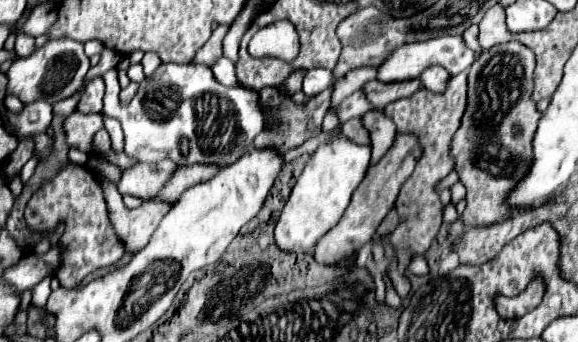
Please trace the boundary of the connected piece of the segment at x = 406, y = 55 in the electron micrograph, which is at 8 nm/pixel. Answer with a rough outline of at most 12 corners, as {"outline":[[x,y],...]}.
{"outline":[[462,35],[404,43],[378,69],[384,83],[428,65],[460,73],[474,61]]}

